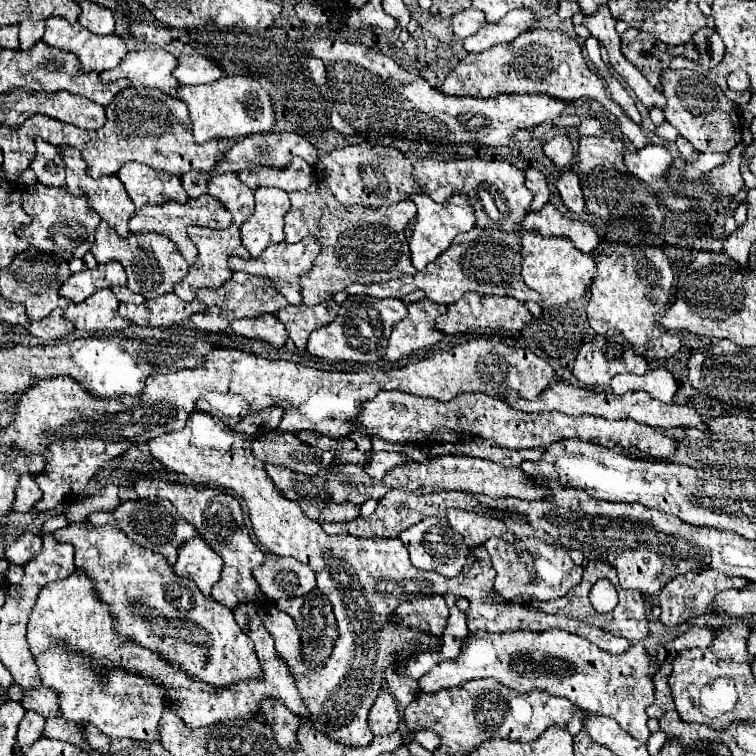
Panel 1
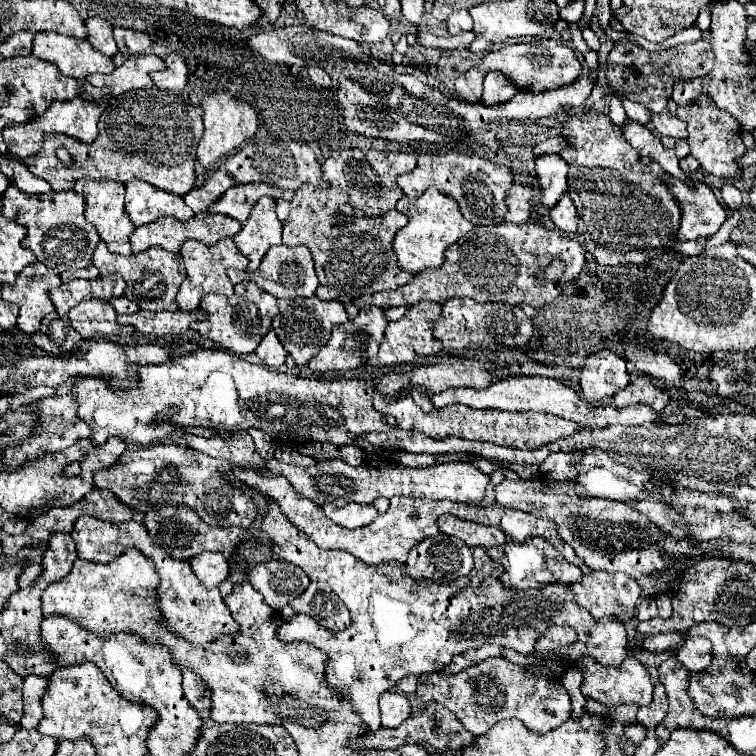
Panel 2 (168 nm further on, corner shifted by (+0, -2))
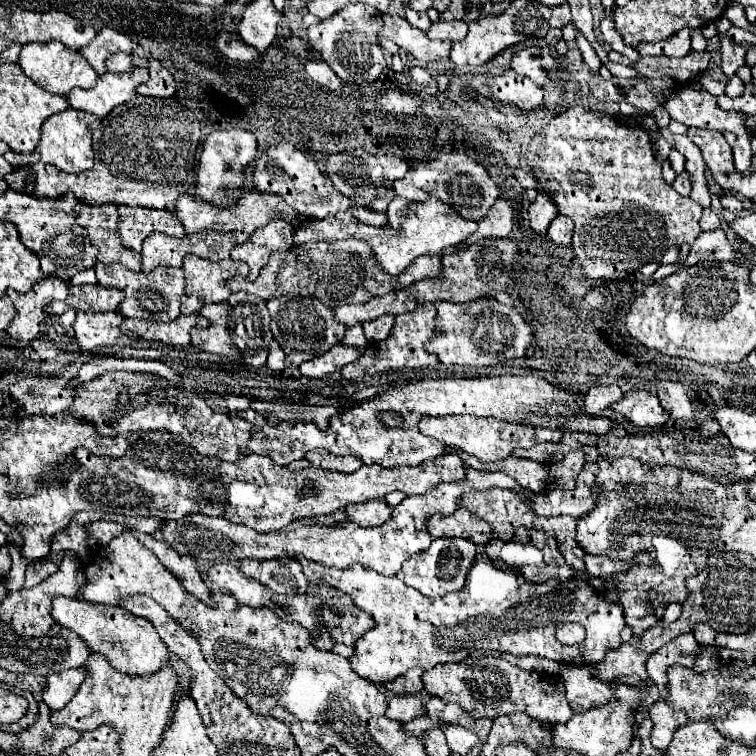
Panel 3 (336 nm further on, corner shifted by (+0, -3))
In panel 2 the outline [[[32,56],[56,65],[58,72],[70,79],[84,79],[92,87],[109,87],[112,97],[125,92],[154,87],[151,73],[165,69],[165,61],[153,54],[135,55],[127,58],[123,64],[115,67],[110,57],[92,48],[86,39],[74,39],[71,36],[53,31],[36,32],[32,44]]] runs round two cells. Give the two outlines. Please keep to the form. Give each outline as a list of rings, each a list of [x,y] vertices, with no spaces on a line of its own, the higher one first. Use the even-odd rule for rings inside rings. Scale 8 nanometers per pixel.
[[[53,31],[35,33],[32,56],[56,65],[58,72],[70,79],[85,80],[89,75],[107,75],[115,70],[113,60],[92,48],[86,39],[74,39]]]
[[[135,55],[115,67],[110,74],[92,74],[85,81],[91,83],[92,87],[109,87],[111,96],[115,97],[125,92],[154,87],[151,73],[165,68],[165,61],[159,56]]]

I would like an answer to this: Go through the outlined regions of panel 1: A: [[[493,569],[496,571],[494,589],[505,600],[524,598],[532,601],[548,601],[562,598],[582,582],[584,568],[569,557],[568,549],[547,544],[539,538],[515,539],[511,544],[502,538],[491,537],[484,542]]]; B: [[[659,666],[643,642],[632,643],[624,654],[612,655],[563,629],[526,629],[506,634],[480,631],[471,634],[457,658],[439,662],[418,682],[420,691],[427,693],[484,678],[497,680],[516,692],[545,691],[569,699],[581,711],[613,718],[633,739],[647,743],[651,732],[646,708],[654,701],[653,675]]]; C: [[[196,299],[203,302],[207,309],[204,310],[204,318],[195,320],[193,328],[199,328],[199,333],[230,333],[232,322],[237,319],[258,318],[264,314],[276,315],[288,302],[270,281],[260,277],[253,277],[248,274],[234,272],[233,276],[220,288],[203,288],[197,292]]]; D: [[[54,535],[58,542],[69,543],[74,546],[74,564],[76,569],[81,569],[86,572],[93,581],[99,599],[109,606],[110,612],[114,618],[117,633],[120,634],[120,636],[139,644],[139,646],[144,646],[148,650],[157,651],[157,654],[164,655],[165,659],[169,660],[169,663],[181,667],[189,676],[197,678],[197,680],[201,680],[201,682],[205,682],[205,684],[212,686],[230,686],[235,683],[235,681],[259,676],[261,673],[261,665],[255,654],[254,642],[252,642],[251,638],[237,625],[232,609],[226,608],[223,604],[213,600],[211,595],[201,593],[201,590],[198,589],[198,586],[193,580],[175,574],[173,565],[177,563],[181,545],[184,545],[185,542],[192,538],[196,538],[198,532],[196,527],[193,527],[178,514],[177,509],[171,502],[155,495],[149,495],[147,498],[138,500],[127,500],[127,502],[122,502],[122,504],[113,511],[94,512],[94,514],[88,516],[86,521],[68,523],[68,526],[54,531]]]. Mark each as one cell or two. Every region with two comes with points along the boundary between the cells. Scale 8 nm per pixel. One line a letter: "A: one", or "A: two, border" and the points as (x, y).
A: one
B: one
C: one
D: two, border (86, 521), (95, 525), (113, 525), (141, 545), (158, 551), (172, 565)

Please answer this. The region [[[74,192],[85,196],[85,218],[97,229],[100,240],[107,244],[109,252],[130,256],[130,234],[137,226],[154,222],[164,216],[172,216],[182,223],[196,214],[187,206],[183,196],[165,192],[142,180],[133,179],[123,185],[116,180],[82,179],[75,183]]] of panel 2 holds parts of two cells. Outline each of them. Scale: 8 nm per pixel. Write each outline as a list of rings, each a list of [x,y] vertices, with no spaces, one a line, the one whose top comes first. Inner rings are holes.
[[[82,179],[75,183],[74,192],[82,193],[82,196],[85,196],[85,218],[97,229],[100,240],[106,242],[109,252],[130,256],[132,254],[130,234],[133,233],[136,226],[129,219],[129,215],[126,215],[125,185],[116,180]]]
[[[133,179],[125,185],[124,204],[126,215],[134,226],[141,226],[172,216],[182,223],[190,220],[196,214],[187,206],[183,196],[165,192],[142,180]]]

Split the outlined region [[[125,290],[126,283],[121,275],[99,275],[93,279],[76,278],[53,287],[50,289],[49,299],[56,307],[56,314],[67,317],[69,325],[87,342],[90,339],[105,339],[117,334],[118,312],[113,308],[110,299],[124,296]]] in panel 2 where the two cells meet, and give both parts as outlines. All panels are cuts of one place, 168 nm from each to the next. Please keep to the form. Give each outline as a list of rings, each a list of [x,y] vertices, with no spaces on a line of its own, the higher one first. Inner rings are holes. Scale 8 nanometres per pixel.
[[[121,275],[95,277],[93,279],[76,278],[69,282],[53,287],[49,299],[56,307],[56,314],[67,317],[71,308],[87,299],[110,301],[113,297],[124,296],[125,280]]]
[[[87,299],[71,308],[68,323],[83,341],[105,339],[117,334],[118,312],[111,301]]]

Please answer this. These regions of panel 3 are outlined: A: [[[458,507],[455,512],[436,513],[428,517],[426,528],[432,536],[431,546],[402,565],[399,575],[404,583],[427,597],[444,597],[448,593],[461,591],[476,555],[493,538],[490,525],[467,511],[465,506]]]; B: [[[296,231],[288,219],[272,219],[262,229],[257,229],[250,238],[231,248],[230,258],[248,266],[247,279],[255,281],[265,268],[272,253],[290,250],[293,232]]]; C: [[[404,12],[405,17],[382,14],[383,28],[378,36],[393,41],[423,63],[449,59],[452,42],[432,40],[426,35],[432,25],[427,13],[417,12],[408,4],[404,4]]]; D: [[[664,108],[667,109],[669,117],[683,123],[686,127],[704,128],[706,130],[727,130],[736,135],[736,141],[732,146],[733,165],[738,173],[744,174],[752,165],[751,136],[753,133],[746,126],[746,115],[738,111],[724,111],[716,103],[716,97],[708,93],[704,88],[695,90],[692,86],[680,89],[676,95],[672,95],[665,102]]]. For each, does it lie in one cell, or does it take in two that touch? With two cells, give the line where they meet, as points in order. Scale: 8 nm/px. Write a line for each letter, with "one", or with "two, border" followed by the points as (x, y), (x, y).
A: two, border (432, 538), (463, 536), (471, 540), (481, 550)
B: one
C: two, border (404, 17), (410, 24), (425, 32)
D: one

